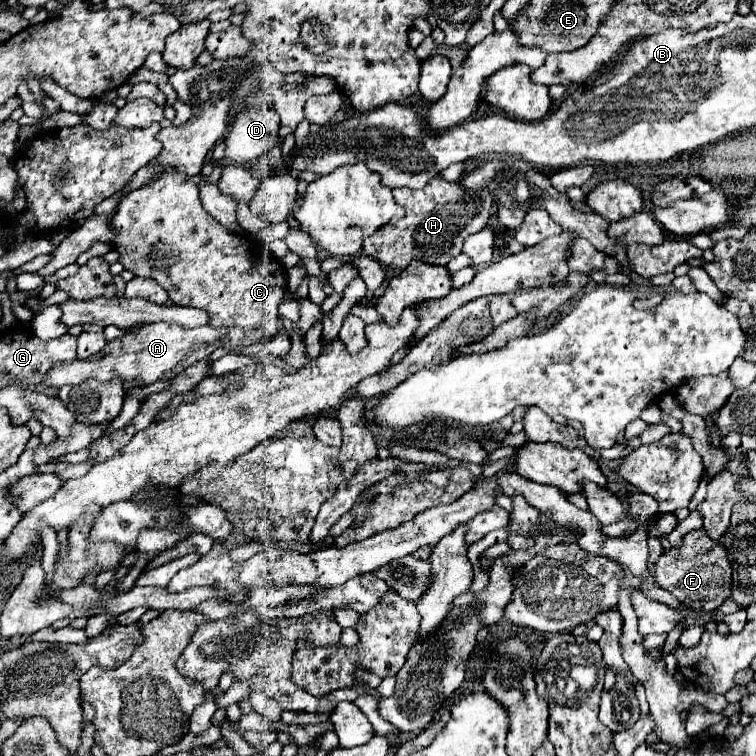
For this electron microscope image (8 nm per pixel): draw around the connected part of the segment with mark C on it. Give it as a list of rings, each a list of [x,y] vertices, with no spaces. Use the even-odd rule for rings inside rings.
[[[167,170],[159,180],[129,192],[119,202],[117,214],[111,220],[111,226],[115,226],[113,248],[119,252],[119,262],[135,276],[153,278],[161,288],[167,290],[175,304],[195,306],[211,314],[213,328],[239,326],[247,334],[247,338],[243,338],[247,344],[273,336],[281,328],[277,308],[287,290],[287,272],[283,264],[277,258],[263,258],[265,250],[255,248],[259,242],[255,242],[251,236],[231,234],[223,224],[207,214],[199,198],[199,184],[185,184],[185,180],[185,174]]]

